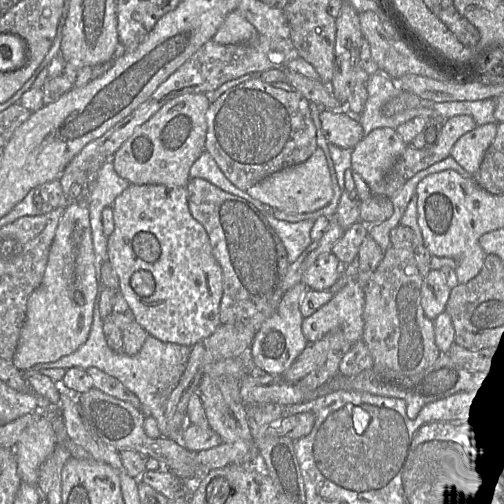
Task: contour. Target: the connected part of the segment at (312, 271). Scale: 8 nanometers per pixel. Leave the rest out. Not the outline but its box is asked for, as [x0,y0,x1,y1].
[302,252,346,290]

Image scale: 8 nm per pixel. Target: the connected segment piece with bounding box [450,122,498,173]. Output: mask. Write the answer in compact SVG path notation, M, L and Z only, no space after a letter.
M498 122L477 124L455 142L451 156L467 171L476 173L497 133Z

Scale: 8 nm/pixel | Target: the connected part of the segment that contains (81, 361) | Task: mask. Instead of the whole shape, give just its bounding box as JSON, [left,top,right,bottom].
[23,291,190,442]

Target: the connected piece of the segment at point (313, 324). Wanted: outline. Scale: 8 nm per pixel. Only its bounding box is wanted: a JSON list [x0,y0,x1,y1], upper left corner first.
[302,279,365,343]

